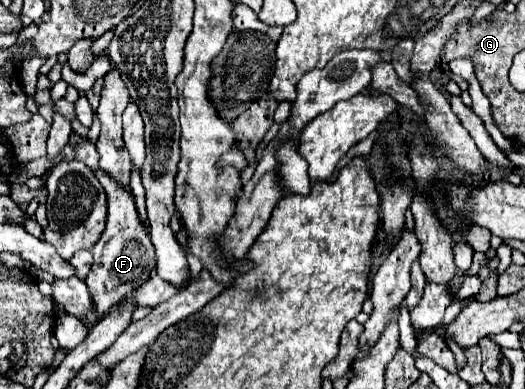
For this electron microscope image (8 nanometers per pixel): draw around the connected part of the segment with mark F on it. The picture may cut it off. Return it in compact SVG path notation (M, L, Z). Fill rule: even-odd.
M72 131L70 145L74 147L74 153L76 153L74 159L86 163L94 171L96 179L102 183L102 187L106 189L106 195L108 195L106 229L104 229L102 237L96 241L96 245L92 247L94 263L86 277L86 285L90 289L92 299L96 299L96 307L100 307L100 311L104 311L104 307L112 307L112 303L118 303L132 289L132 285L144 283L144 279L148 279L152 275L152 271L156 269L156 253L154 253L154 245L150 239L150 231L140 219L140 213L136 209L136 201L132 197L130 187L118 183L106 171L100 169L96 145L90 143L86 137Z

